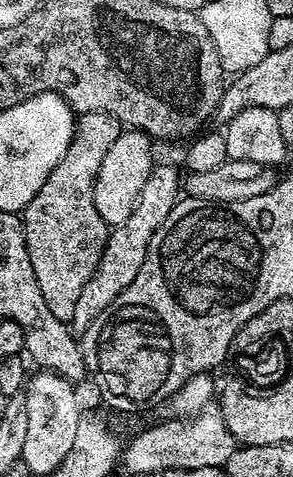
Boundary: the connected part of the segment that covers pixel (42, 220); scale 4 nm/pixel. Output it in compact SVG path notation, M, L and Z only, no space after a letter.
M106 111L81 115L73 128L71 145L63 153L63 161L51 169L47 181L43 181L43 189L35 193L23 212L27 253L31 253L35 281L39 281L47 309L64 323L72 320L79 293L91 281L109 240L111 228L99 217L99 209L95 209L95 177L99 177L99 165L103 165L107 149L115 145L122 130L120 121Z

